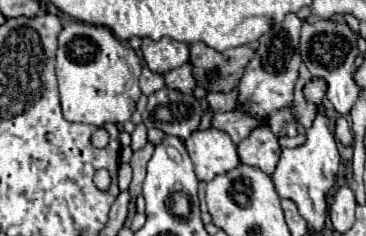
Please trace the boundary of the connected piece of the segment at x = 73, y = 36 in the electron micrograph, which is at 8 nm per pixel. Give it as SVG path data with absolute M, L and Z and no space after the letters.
M71 21L63 27L57 51L57 79L61 107L67 121L91 123L97 127L103 123L123 125L131 119L141 95L139 75L139 57L131 47L121 45L109 27L87 25L81 21Z

